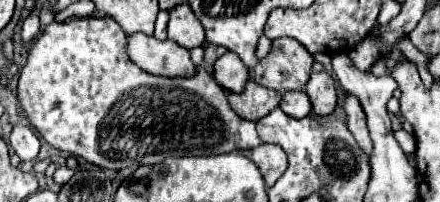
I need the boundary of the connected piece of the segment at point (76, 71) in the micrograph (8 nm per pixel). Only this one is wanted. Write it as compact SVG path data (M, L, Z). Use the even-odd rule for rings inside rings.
M81 17L81 19L69 19L65 23L51 23L45 27L45 31L33 41L31 49L29 49L29 57L25 67L21 69L21 77L19 77L19 101L29 117L29 125L55 149L81 157L87 163L93 163L97 167L103 169L125 169L125 167L139 167L139 165L155 165L161 163L167 157L183 157L183 155L221 155L221 153L231 153L231 151L241 151L241 149L253 149L257 147L261 141L257 137L257 129L253 121L245 121L241 119L229 105L227 101L227 93L223 87L219 87L215 83L215 79L203 69L197 67L197 73L193 77L159 77L159 75L149 75L145 71L141 71L137 65L133 65L125 53L125 31L119 27L119 23L115 23L115 19L111 17Z

